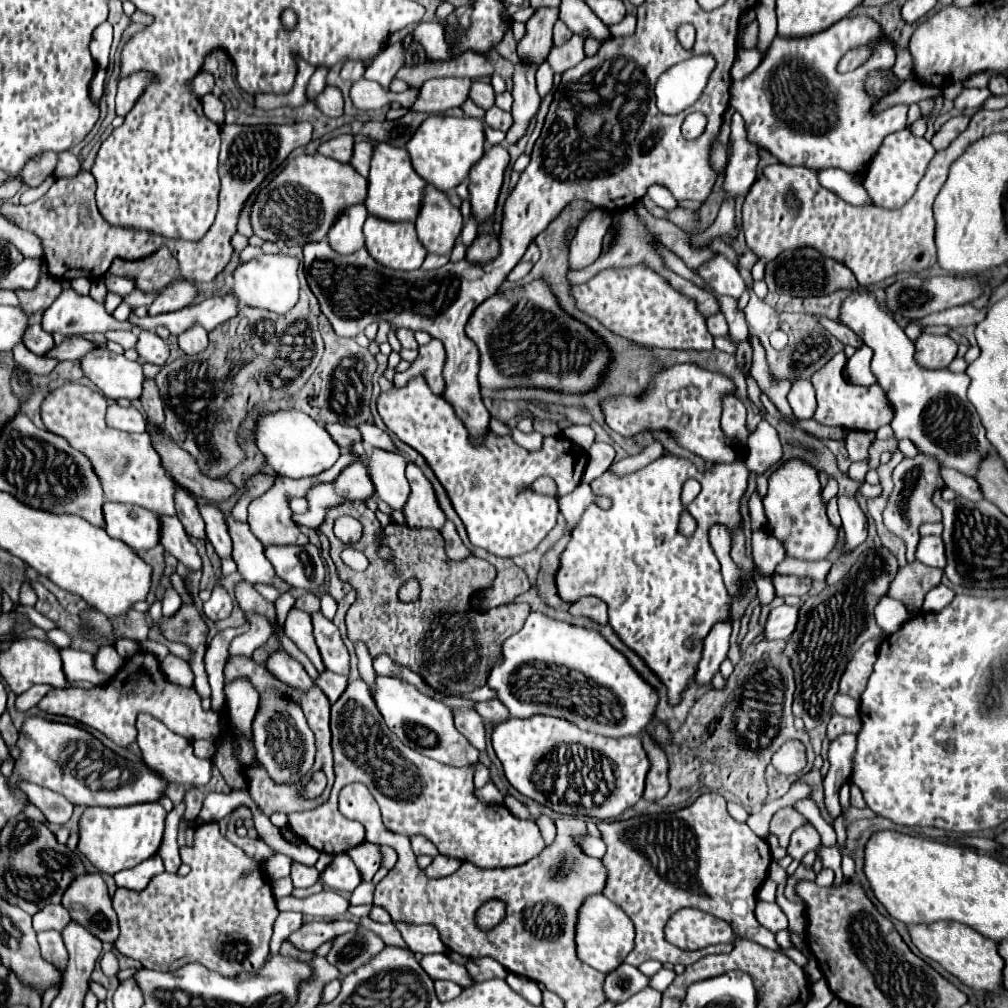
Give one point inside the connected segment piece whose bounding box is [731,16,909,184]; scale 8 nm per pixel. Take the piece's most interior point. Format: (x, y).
(801, 109)

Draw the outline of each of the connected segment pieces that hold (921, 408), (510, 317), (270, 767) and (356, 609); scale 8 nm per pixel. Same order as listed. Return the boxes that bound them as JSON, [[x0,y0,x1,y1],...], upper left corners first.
[[839,286,993,476],[465,280,609,394],[253,690,315,782],[319,500,529,692]]

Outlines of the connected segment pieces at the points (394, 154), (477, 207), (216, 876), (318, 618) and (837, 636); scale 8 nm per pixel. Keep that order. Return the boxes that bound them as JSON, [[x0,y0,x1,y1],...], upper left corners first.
[[365,142,425,222],[469,144,509,222],[113,822,279,976],[311,610,349,676],[787,548,899,730]]

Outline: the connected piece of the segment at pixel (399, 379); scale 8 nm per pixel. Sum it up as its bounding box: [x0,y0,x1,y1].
[393,339,446,394]

